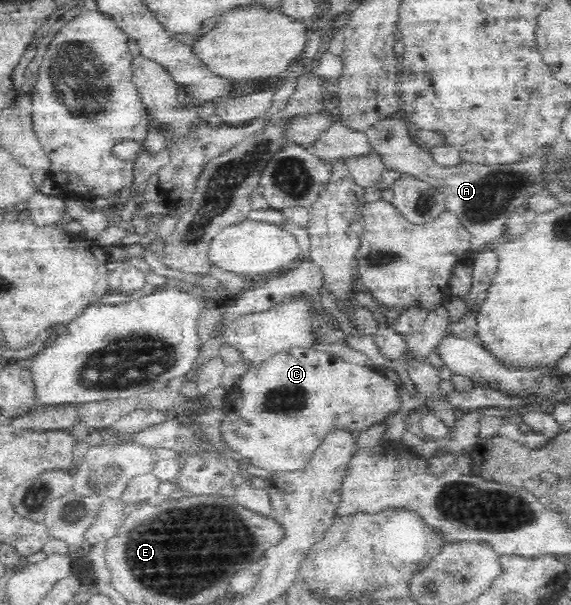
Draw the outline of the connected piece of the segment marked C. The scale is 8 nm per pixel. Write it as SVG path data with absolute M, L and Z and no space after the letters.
M316 343L312 348L294 347L288 351L282 351L272 355L266 361L258 364L252 364L252 367L238 378L238 381L225 394L224 398L224 419L220 423L220 434L222 439L244 457L244 460L249 463L251 467L266 469L273 473L276 472L291 472L300 471L303 467L308 465L311 455L316 451L324 436L334 429L348 429L351 433L358 434L361 431L366 431L371 426L385 421L393 413L397 413L400 407L400 393L398 392L401 384L398 380L387 372L378 373L373 369L373 362L368 357L354 349L350 349L347 345L339 345L336 343Z

